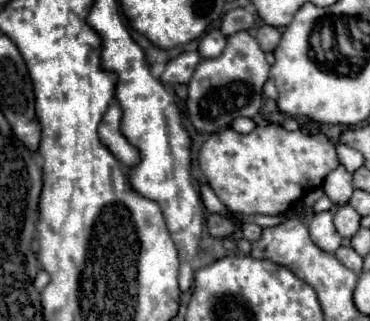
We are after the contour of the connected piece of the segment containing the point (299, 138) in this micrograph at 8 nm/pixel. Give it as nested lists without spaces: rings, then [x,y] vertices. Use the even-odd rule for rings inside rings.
[[[278,123],[256,127],[246,135],[234,131],[232,127],[212,133],[198,153],[198,163],[218,199],[232,213],[232,217],[220,213],[208,215],[208,233],[220,239],[230,237],[240,227],[234,215],[284,213],[302,201],[304,195],[322,187],[324,177],[340,165],[336,149],[326,135],[320,133],[310,137],[302,129],[286,131]]]

